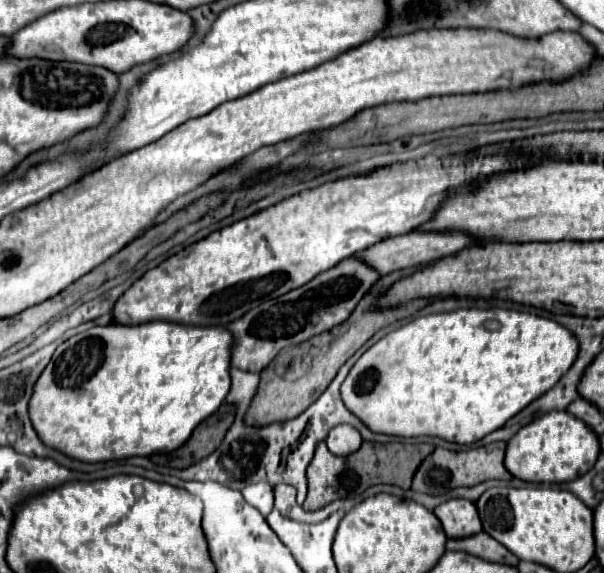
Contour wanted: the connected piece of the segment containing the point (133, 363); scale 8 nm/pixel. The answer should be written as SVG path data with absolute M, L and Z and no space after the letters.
M151 321L135 327L91 327L57 347L35 383L29 403L29 419L47 447L85 463L171 453L179 449L189 439L191 431L223 403L231 385L229 365L231 333L225 327L193 327L169 321Z

